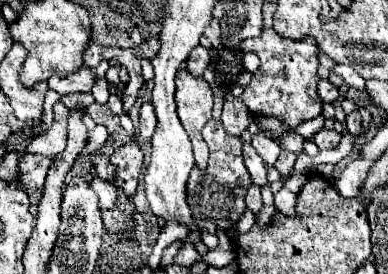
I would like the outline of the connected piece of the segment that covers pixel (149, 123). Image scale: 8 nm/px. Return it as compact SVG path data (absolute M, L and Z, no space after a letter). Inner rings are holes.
M143 103L141 111L139 111L139 135L137 135L139 145L145 145L145 143L151 141L155 125L157 125L157 117L153 113L153 105L151 103Z

